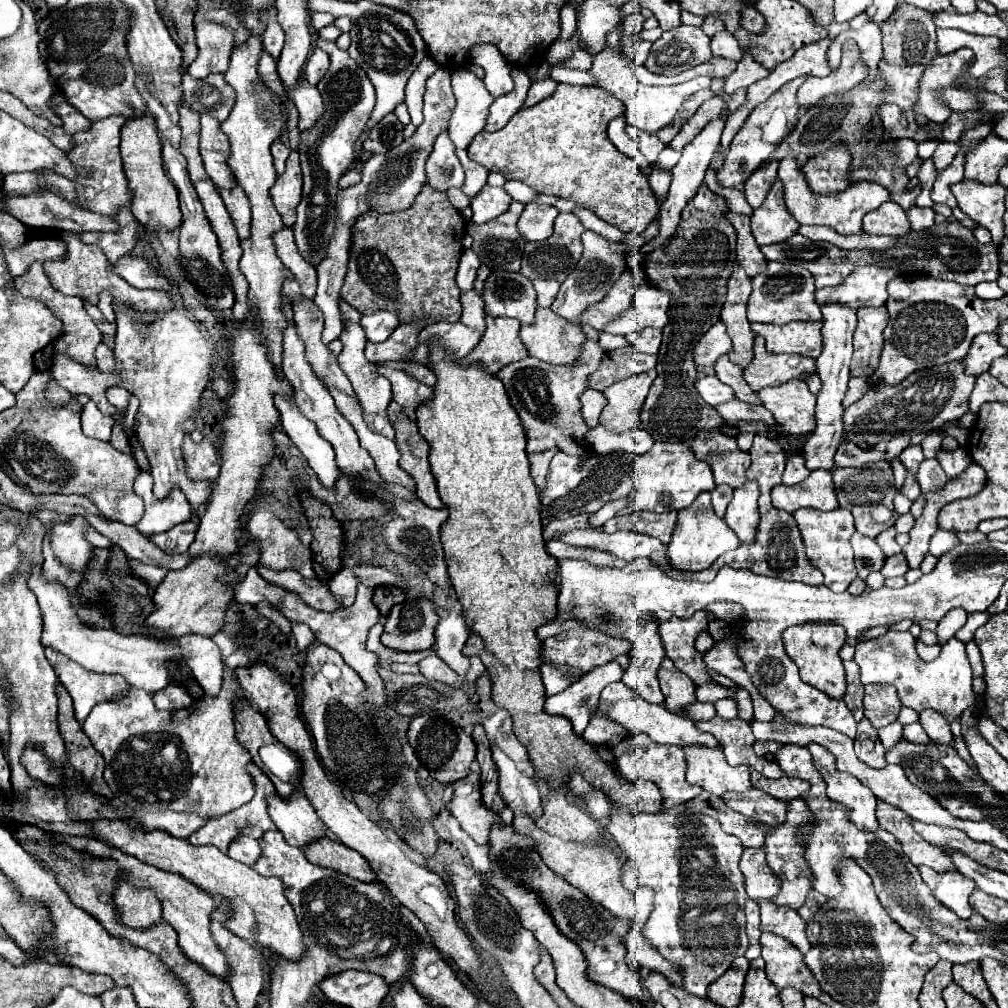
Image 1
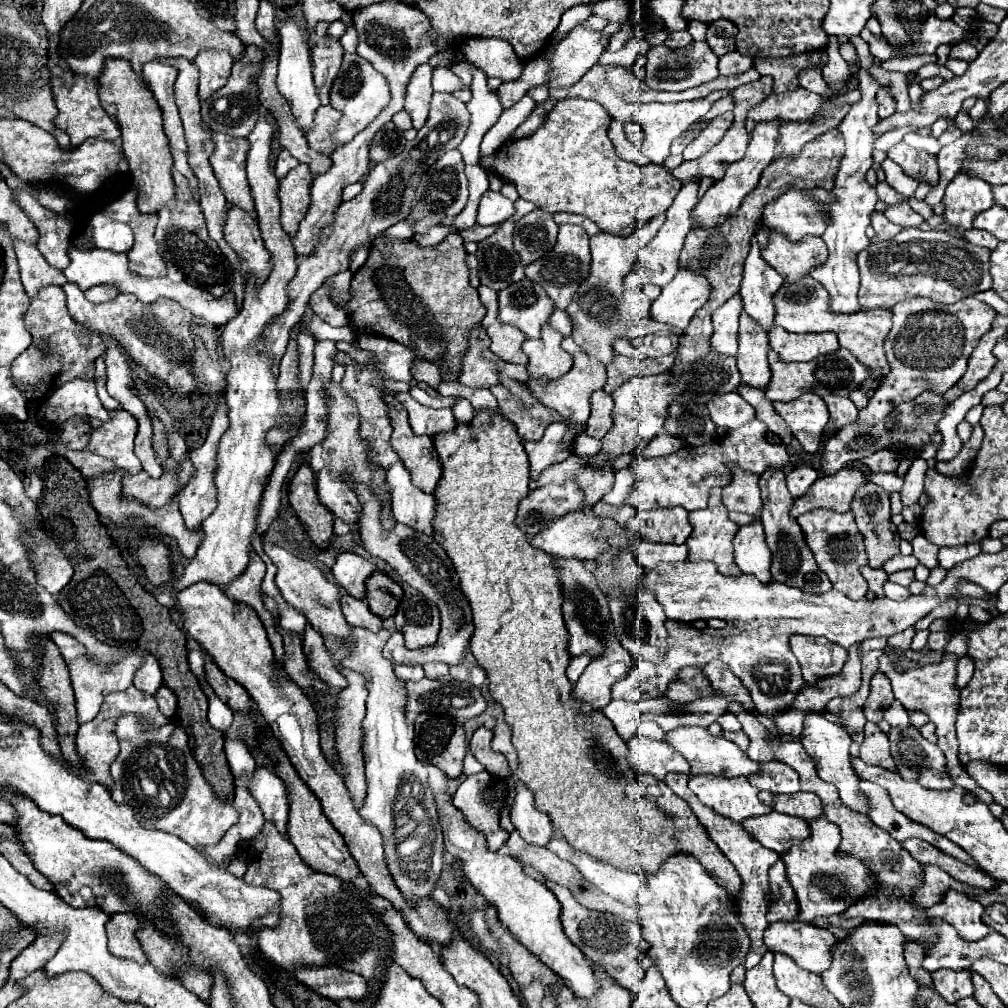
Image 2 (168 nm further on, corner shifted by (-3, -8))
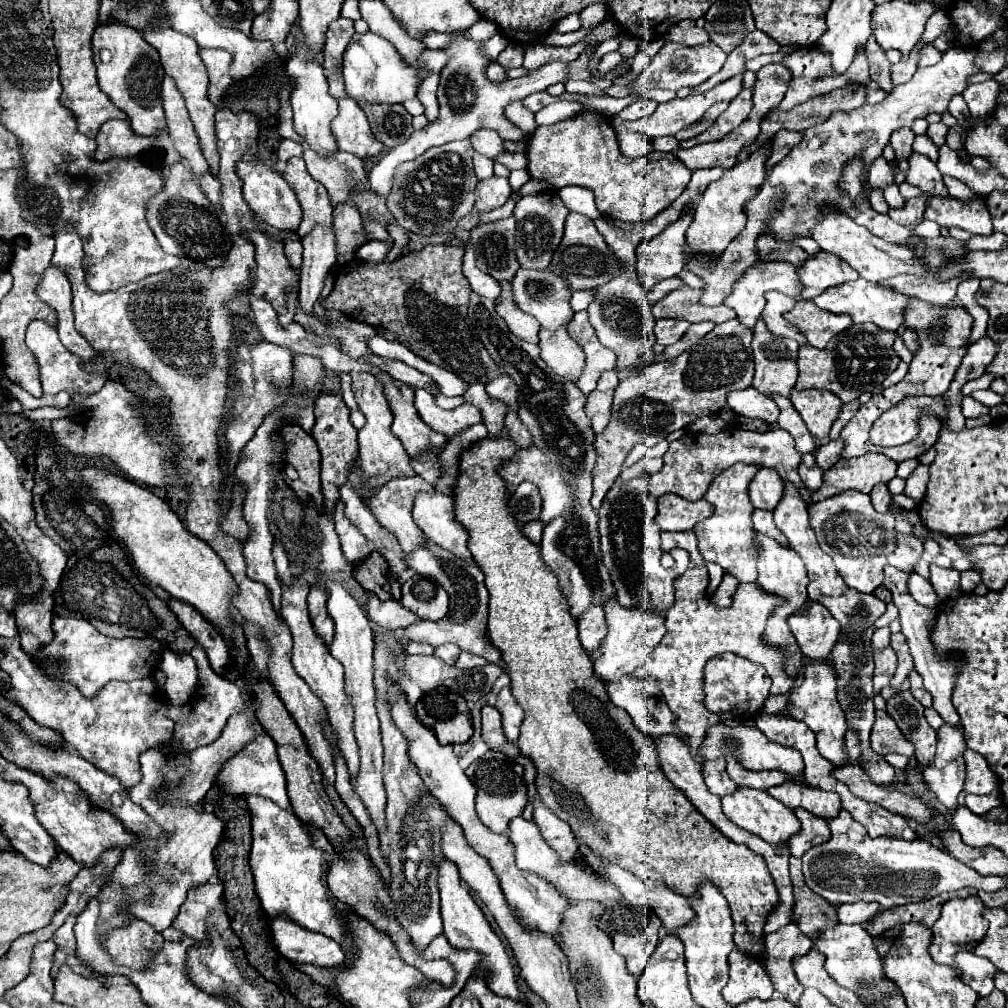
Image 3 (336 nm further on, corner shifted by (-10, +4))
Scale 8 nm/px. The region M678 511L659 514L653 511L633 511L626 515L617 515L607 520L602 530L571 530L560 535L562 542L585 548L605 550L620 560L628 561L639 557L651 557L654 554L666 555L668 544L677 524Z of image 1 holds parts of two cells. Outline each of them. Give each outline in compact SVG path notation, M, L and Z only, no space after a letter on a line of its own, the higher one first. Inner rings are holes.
M649 510L633 511L607 520L602 529L608 533L613 533L617 530L630 530L638 532L638 534L654 536L661 540L663 544L668 545L677 524L677 517L678 511L661 514Z
M603 529L571 530L560 535L560 540L573 546L605 550L625 563L654 554L666 555L668 552L668 545L663 544L661 540L630 530L617 530L613 533L605 532Z

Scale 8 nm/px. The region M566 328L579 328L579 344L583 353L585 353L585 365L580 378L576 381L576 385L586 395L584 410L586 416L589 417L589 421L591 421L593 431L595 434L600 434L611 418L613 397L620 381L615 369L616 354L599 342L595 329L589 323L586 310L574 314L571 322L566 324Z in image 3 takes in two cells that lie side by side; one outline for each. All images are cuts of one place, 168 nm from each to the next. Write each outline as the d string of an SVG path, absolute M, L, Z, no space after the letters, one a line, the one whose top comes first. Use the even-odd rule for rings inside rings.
M586 310L574 314L566 328L579 328L579 344L585 353L585 365L576 385L583 394L589 395L596 388L599 375L606 370L615 369L616 354L599 342Z
M616 369L606 370L599 375L596 388L586 395L584 410L595 434L600 434L609 423L613 397L619 381Z

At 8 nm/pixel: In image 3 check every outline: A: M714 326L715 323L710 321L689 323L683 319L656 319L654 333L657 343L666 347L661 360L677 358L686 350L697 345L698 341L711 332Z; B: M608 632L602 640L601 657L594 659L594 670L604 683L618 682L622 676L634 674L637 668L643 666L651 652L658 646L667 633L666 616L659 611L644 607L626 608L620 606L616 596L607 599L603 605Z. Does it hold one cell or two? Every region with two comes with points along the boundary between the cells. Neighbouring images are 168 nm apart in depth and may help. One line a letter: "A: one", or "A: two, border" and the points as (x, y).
A: two, border (690, 323), (679, 339), (665, 346)
B: one

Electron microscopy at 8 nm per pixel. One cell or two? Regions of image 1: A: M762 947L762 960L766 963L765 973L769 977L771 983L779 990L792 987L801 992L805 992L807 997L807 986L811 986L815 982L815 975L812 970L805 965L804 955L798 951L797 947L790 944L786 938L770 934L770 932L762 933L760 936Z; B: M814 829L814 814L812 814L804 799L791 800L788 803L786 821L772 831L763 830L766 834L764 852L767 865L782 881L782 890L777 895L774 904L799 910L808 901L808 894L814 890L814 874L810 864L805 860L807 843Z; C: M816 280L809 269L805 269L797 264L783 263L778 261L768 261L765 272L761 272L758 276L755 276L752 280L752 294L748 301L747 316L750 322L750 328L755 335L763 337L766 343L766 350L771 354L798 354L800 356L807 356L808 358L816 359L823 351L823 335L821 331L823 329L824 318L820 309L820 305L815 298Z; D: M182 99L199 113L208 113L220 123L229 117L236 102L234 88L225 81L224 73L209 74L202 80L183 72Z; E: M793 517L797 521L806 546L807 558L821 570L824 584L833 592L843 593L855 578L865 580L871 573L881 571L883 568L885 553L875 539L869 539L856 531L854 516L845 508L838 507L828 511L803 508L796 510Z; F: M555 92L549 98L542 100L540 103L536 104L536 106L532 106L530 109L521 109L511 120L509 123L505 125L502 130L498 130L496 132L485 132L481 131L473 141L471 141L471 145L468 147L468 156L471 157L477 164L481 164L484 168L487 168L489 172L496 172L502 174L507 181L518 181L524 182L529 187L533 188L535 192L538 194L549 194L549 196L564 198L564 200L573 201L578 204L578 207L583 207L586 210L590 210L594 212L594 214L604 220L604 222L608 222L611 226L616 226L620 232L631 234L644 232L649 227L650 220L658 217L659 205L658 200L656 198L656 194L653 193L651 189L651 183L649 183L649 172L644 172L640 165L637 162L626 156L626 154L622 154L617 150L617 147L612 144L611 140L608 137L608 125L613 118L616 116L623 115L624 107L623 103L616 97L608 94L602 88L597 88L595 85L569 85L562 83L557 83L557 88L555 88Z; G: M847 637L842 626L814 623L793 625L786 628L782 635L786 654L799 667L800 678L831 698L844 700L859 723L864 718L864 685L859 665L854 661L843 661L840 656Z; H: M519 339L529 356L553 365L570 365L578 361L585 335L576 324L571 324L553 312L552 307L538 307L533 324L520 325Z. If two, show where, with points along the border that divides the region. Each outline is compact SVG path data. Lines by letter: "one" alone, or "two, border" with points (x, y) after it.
A: one
B: one
C: two, border (822, 321), (796, 320), (783, 324), (759, 321), (750, 323)
D: one
E: two, border (856, 531), (850, 537), (849, 542), (853, 551), (853, 561), (858, 576)
F: one
G: two, border (844, 661), (845, 688), (842, 699)
H: one

